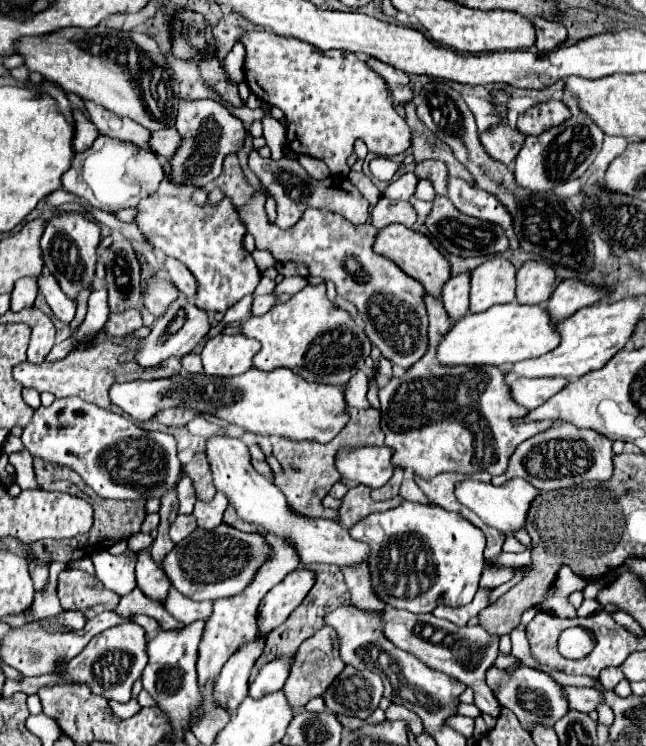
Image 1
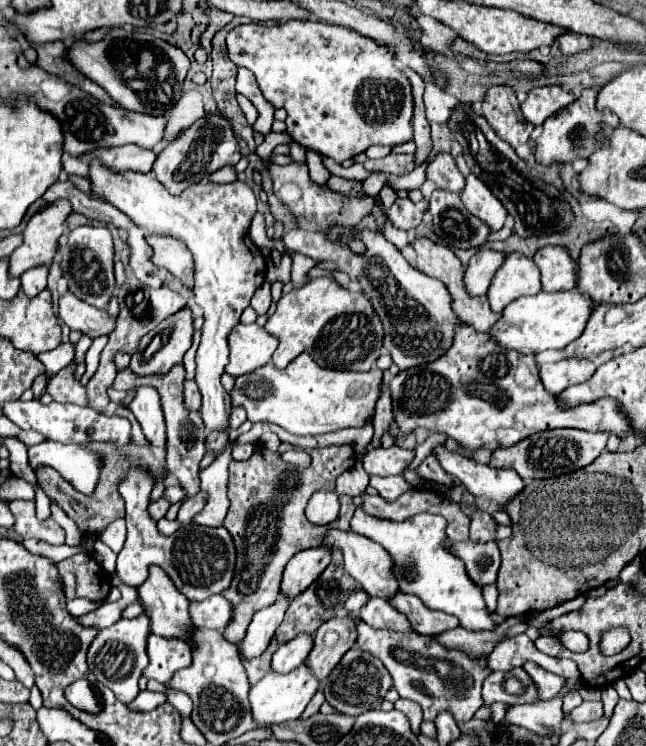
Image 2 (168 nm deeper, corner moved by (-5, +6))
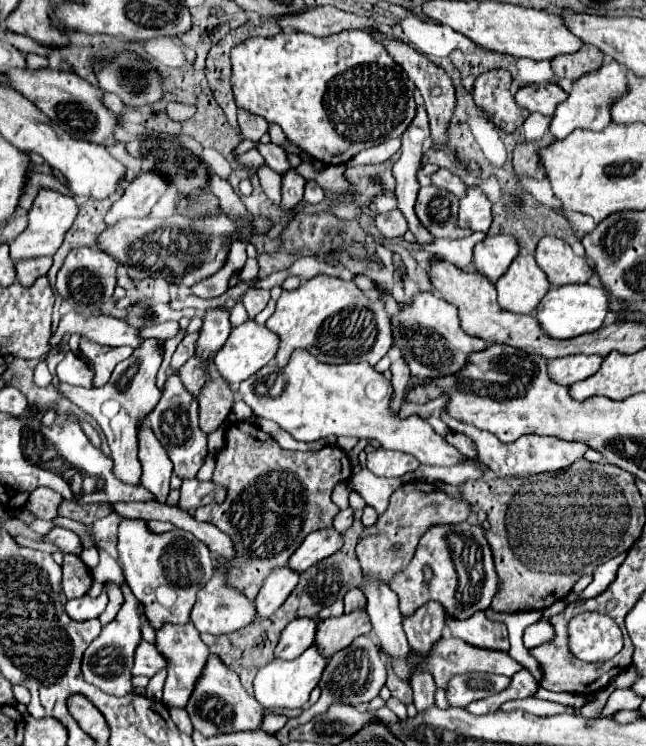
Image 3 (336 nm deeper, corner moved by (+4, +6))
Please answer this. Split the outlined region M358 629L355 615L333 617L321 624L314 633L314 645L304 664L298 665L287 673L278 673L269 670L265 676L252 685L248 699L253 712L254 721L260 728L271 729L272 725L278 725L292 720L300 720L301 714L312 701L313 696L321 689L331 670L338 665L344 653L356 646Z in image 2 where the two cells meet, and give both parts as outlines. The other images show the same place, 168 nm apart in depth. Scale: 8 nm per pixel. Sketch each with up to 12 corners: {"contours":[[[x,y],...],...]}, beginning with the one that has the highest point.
{"contours":[[[355,615],[317,629],[304,664],[321,684],[356,646]],[[298,665],[252,685],[254,721],[271,729],[301,714],[320,678]]]}

